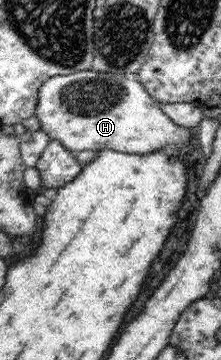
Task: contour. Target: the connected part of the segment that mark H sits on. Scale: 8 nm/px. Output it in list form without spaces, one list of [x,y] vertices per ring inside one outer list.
[[[81,70],[75,74],[57,75],[43,82],[39,92],[37,92],[36,116],[40,121],[41,128],[39,130],[47,133],[51,140],[58,140],[67,147],[71,152],[83,152],[83,150],[116,150],[117,152],[127,152],[129,154],[151,154],[155,150],[163,150],[163,148],[171,148],[175,152],[187,148],[193,142],[193,132],[180,124],[175,124],[169,116],[166,116],[160,109],[154,98],[145,90],[142,82],[139,82],[136,76],[113,74],[107,72],[97,72],[95,70]]]

